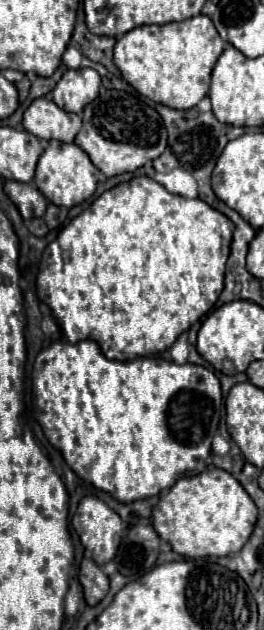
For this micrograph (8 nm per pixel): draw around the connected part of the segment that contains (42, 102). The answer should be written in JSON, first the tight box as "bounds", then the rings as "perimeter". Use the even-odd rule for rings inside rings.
{"bounds":[23,98,81,142],"perimeter":[[[37,98],[25,110],[23,126],[41,140],[73,142],[81,128],[81,116],[61,110],[51,98]]]}

